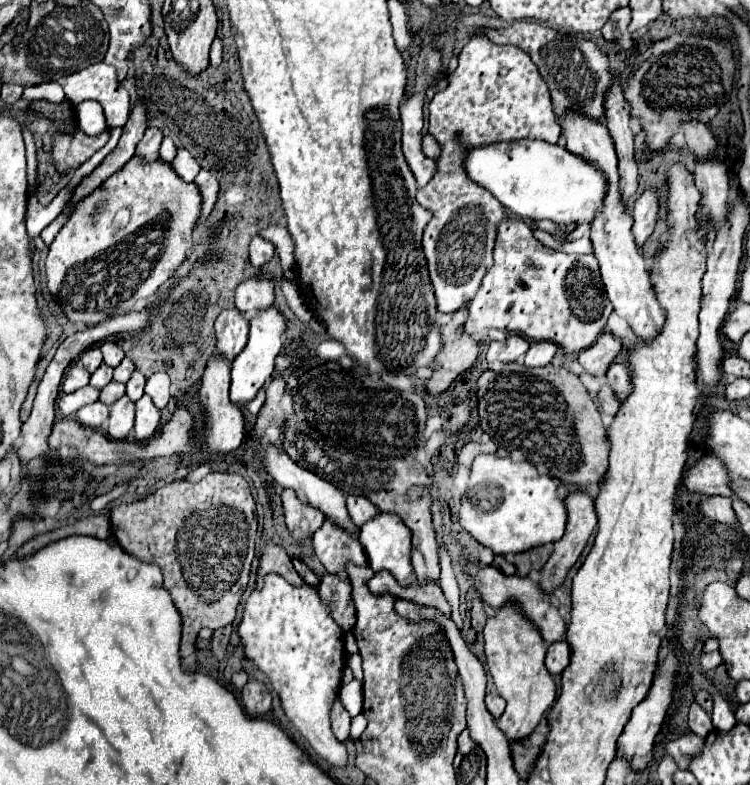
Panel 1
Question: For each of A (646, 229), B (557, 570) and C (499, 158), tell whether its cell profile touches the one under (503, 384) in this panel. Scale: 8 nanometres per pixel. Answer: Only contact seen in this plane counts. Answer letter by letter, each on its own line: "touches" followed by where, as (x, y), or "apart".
A: apart
B: touches (582, 487)
C: apart

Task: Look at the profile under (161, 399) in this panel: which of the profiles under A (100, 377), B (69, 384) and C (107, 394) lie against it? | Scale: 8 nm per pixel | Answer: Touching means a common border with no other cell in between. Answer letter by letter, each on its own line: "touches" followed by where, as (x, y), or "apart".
A: apart
B: apart
C: apart

